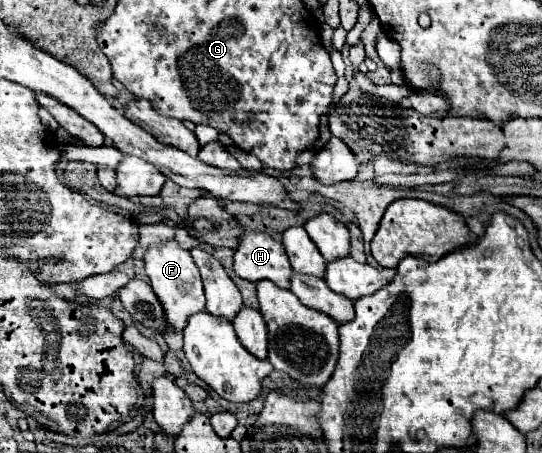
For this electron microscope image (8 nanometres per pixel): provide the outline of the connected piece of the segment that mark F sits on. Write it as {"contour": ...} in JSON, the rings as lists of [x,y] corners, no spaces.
{"contour":[[[172,238],[166,244],[150,246],[144,252],[144,266],[146,266],[146,274],[150,278],[150,286],[166,310],[166,320],[168,320],[170,328],[184,330],[188,316],[204,310],[204,302],[206,302],[198,266],[194,264],[190,252],[180,248],[180,244]]]}

